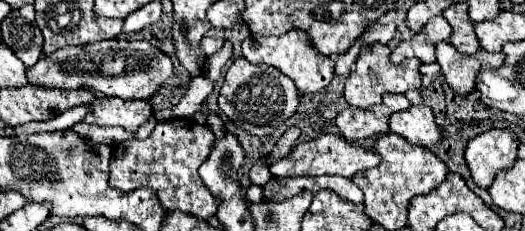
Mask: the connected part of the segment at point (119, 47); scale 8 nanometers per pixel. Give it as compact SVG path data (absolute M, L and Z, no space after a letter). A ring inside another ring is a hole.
M105 39L91 45L67 45L51 55L43 55L33 67L25 69L31 85L45 85L57 89L87 89L107 97L151 99L161 85L173 77L173 61L159 47L149 41L125 41Z

